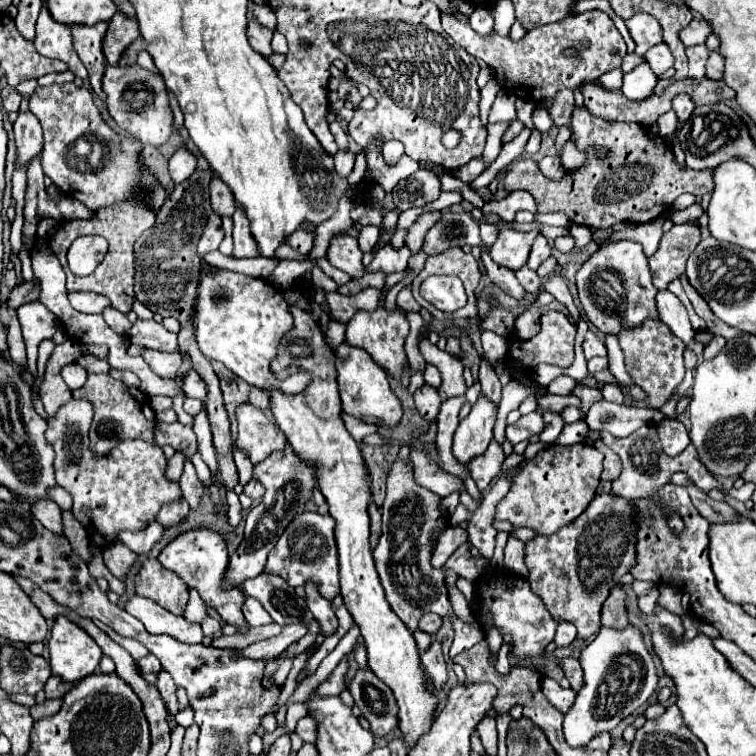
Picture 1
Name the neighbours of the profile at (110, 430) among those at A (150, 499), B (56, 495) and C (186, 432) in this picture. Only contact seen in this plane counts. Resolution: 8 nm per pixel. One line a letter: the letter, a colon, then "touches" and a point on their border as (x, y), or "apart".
A: touches (89, 430)
B: apart
C: touches (152, 430)

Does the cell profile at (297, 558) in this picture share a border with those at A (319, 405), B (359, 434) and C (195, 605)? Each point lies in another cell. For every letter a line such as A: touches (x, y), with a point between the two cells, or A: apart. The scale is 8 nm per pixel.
A: touches (337, 550)
B: apart
C: apart

